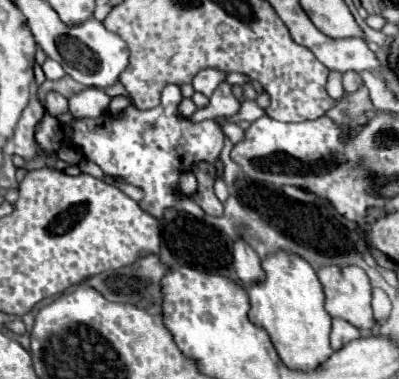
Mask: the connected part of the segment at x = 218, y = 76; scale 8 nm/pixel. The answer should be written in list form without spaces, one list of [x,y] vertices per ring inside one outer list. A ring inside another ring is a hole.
[[[202,69],[202,71],[194,77],[192,85],[194,85],[196,91],[204,93],[206,97],[210,97],[210,95],[214,93],[214,89],[216,89],[222,81],[226,81],[226,73],[218,71],[218,69]]]

